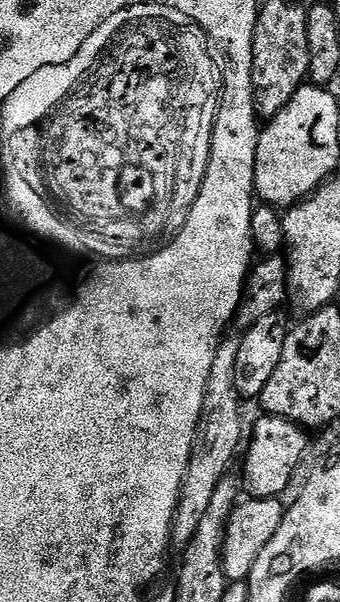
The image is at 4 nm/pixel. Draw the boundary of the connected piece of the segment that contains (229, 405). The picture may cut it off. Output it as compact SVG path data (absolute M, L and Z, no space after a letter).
M227 338L220 343L219 349L213 354L213 366L209 370L209 382L203 403L203 418L199 421L197 439L194 448L191 449L191 461L179 491L177 510L171 523L171 542L179 550L187 548L189 542L193 542L205 513L209 511L209 502L213 499L213 490L217 490L217 482L228 479L230 472L227 471L230 470L235 455L237 455L236 460L240 455L241 445L245 440L241 406L243 404L234 382L238 346L238 339Z

